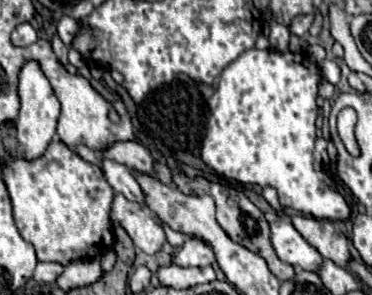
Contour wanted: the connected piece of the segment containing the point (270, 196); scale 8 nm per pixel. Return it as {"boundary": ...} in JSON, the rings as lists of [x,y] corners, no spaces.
{"boundary":[[[266,187],[262,191],[262,196],[275,209],[277,215],[283,217],[284,211],[283,211],[283,207],[279,202],[277,191],[272,187]]]}

